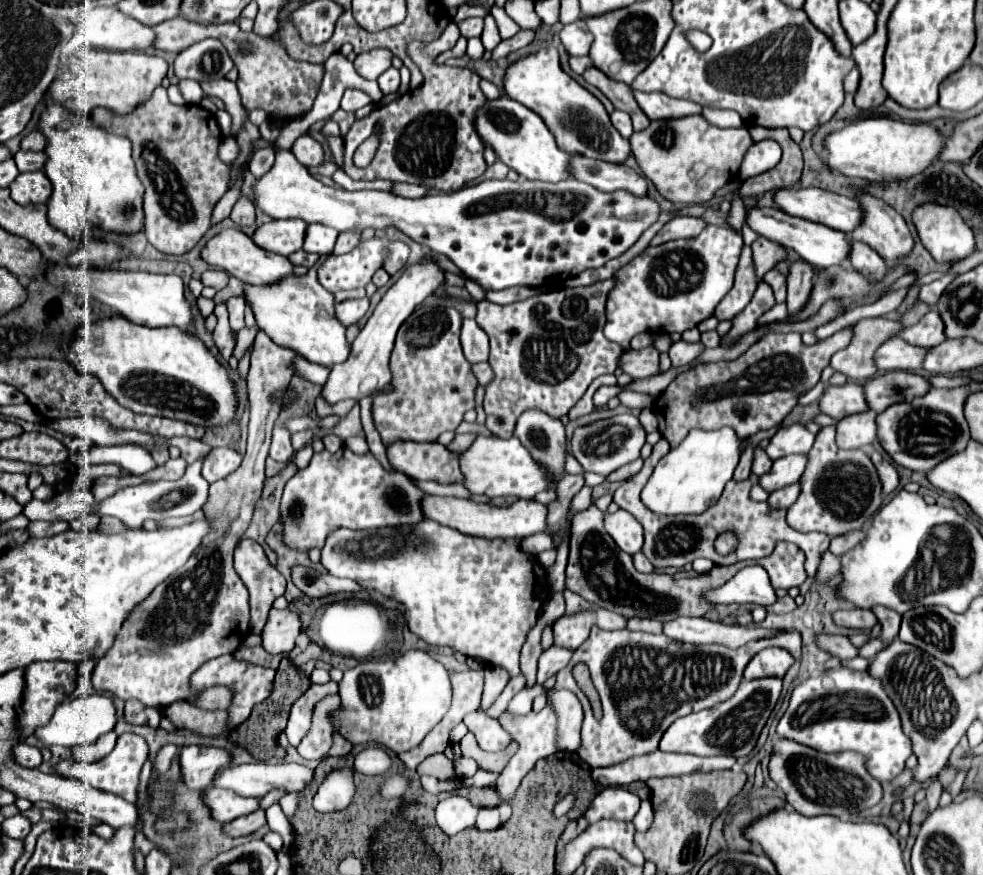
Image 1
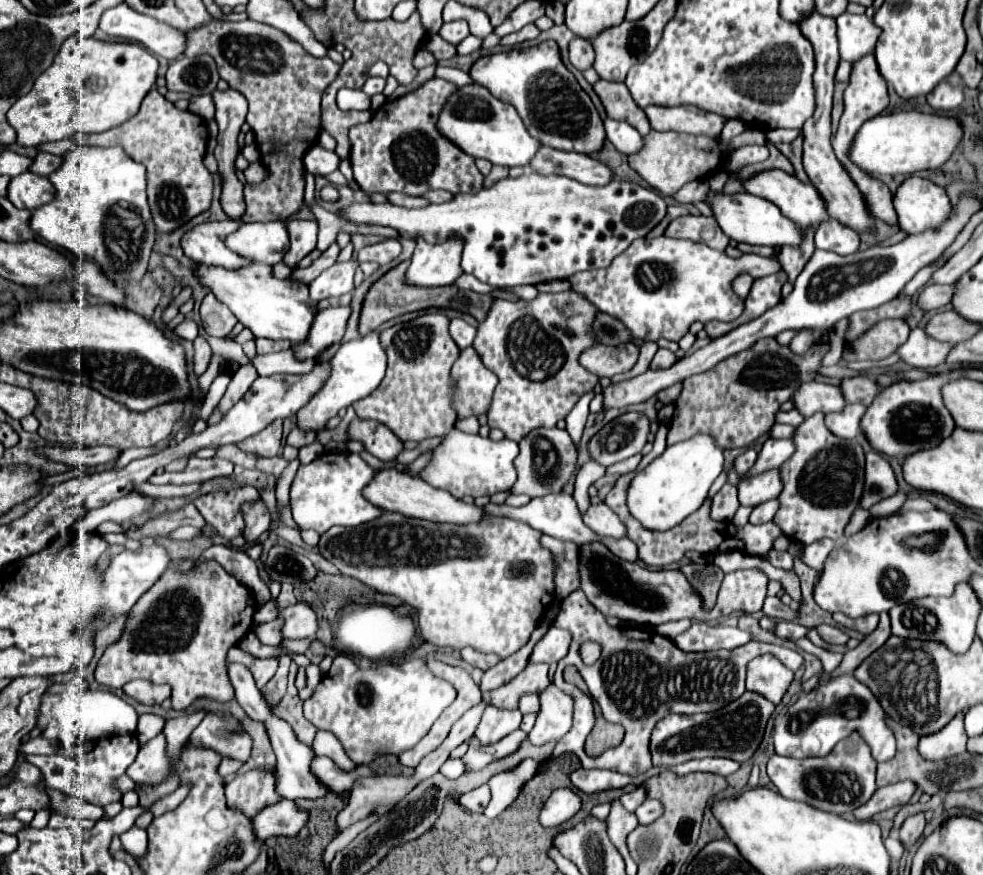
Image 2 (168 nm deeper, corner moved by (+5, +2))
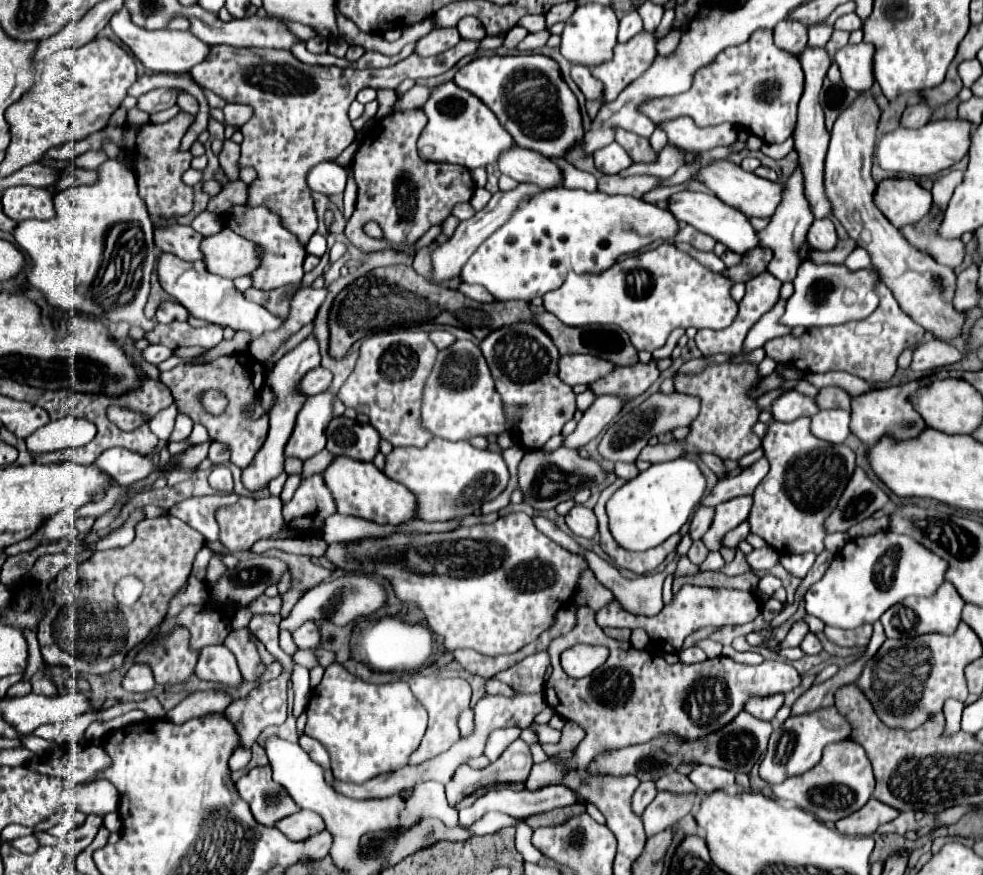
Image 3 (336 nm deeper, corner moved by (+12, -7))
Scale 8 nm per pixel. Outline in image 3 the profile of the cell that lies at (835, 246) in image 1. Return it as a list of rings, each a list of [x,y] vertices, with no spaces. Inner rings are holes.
[[[680,191],[674,193],[668,199],[668,211],[678,219],[684,221],[692,227],[696,227],[698,231],[714,237],[716,241],[724,243],[730,251],[734,253],[746,253],[748,249],[754,249],[758,245],[758,237],[756,231],[752,229],[748,217],[744,213],[740,213],[738,209],[732,209],[728,205],[724,205],[718,197],[710,195],[710,193],[692,193],[692,191]]]

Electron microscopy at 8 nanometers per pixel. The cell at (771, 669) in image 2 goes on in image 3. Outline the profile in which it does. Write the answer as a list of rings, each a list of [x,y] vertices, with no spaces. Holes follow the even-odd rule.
[[[776,695],[776,697],[762,697],[760,701],[748,701],[746,711],[762,721],[772,721],[772,717],[776,715],[776,711],[782,707],[784,703],[784,695]]]

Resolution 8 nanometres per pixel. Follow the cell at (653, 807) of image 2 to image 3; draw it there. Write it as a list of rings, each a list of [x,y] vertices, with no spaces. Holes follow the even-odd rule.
[[[658,793],[658,797],[646,807],[642,813],[642,821],[646,827],[648,837],[654,837],[656,833],[668,829],[670,825],[676,825],[684,815],[692,811],[694,805],[694,793]]]

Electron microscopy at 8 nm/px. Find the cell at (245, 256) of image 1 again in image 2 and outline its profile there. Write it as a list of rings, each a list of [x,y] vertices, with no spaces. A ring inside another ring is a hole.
[[[235,220],[207,222],[207,224],[195,226],[181,240],[185,256],[189,256],[197,264],[221,266],[227,270],[235,270],[235,268],[243,268],[243,266],[251,264],[249,258],[239,256],[225,244],[225,238],[231,232],[235,232],[235,228],[239,228],[239,224]]]

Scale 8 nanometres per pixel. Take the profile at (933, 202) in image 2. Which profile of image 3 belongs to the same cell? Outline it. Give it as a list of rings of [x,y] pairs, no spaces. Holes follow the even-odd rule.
[[[912,177],[882,179],[874,193],[874,203],[892,225],[920,221],[932,207],[932,193],[922,189]]]

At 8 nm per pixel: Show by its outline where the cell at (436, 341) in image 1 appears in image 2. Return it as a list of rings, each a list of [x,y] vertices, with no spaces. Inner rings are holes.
[[[429,312],[411,322],[383,330],[381,340],[389,356],[387,374],[373,394],[353,404],[357,416],[385,424],[403,442],[421,442],[425,438],[449,434],[457,420],[451,368],[461,352],[449,336],[449,318],[439,312]]]

